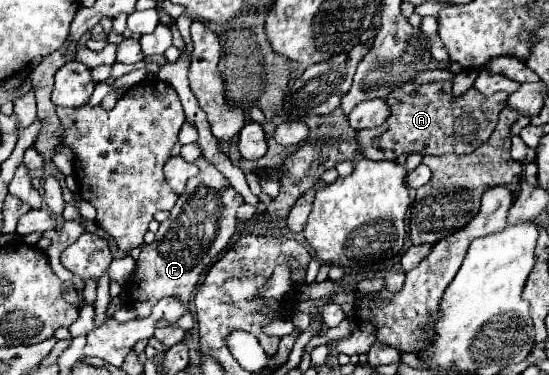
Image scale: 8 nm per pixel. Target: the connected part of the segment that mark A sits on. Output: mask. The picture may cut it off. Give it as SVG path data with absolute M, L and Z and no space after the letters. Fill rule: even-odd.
M449 81L437 83L405 83L389 93L387 103L391 105L391 117L373 129L363 129L357 133L359 145L367 159L397 159L401 153L421 153L421 155L447 155L447 153L473 153L483 145L495 125L497 115L507 105L507 93L495 93L491 97L479 95L471 87L463 97L455 97ZM395 153L395 157L393 157Z

